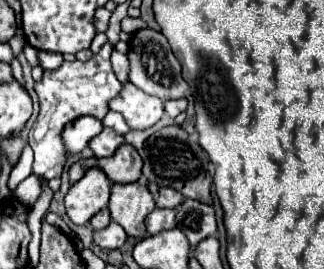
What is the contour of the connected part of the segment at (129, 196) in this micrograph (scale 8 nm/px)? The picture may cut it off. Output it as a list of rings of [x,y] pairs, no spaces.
[[[114,183],[108,209],[110,209],[112,221],[122,225],[130,237],[140,239],[146,235],[144,219],[150,211],[156,209],[156,205],[154,205],[152,193],[146,187],[138,183],[128,183],[128,185]]]

